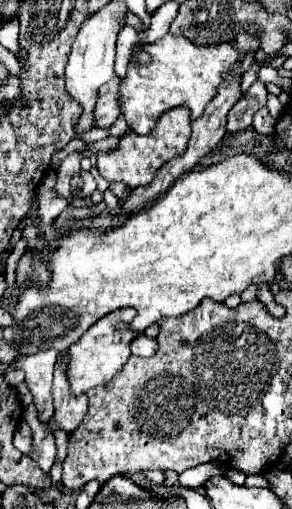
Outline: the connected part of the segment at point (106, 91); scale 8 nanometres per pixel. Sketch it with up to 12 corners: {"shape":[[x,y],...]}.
{"shape":[[119,77],[99,89],[95,127],[111,127],[119,115]]}

